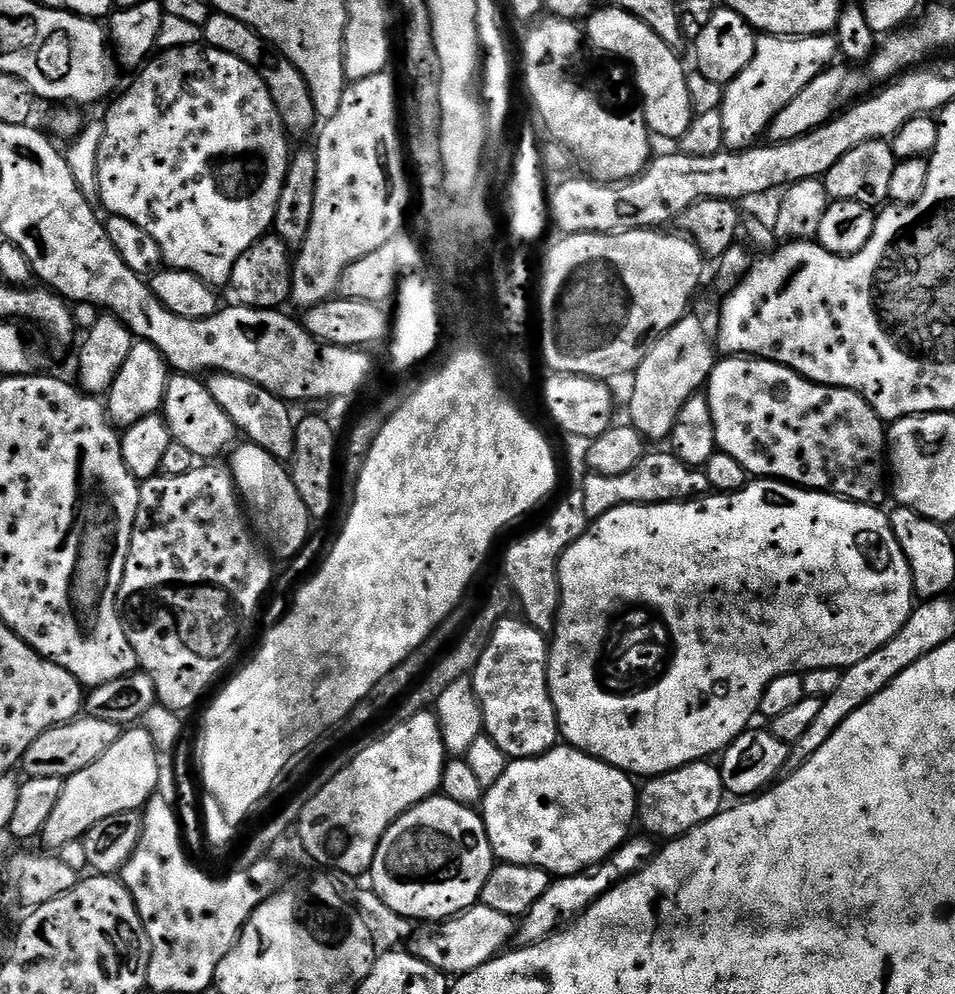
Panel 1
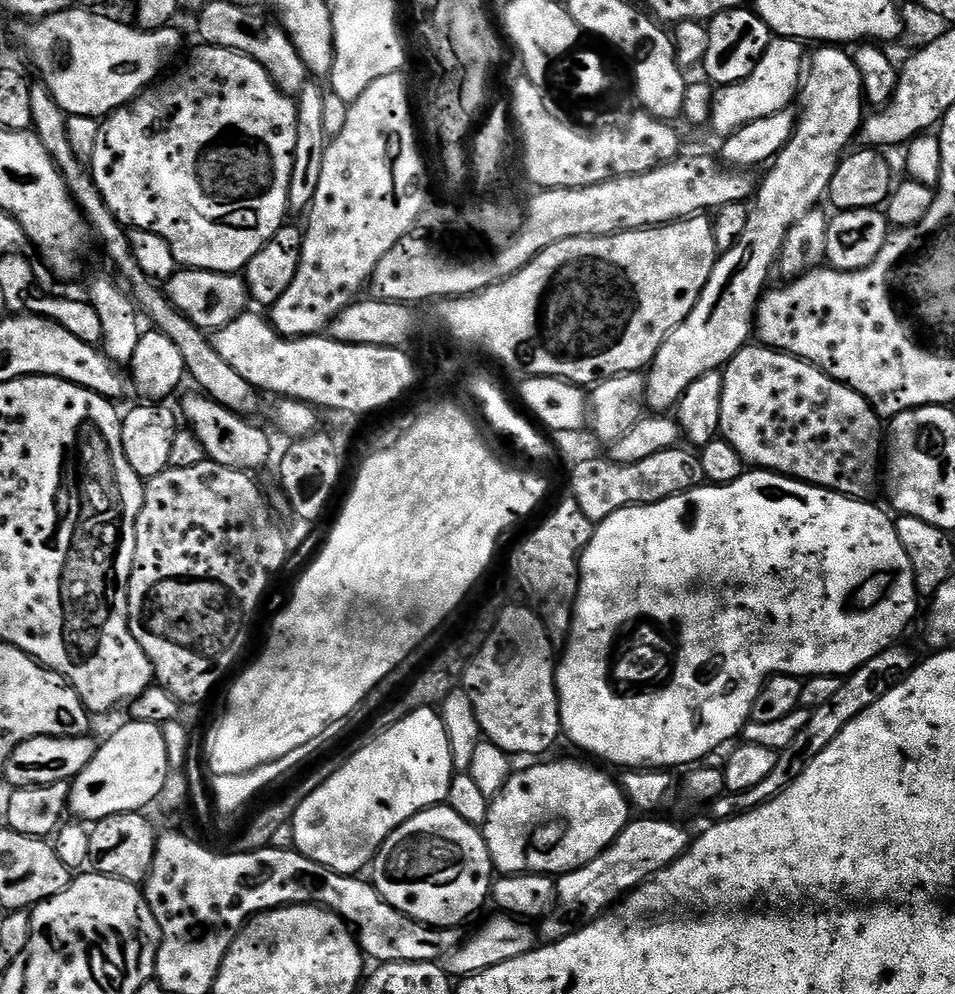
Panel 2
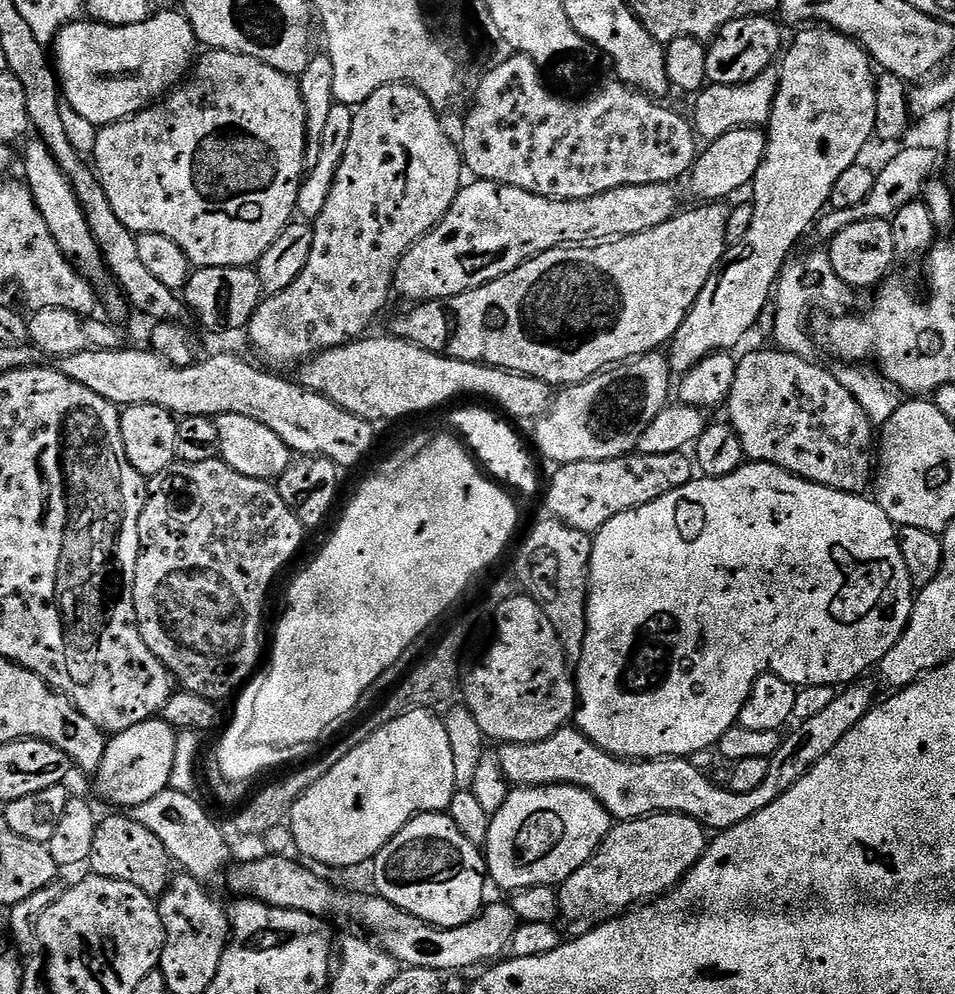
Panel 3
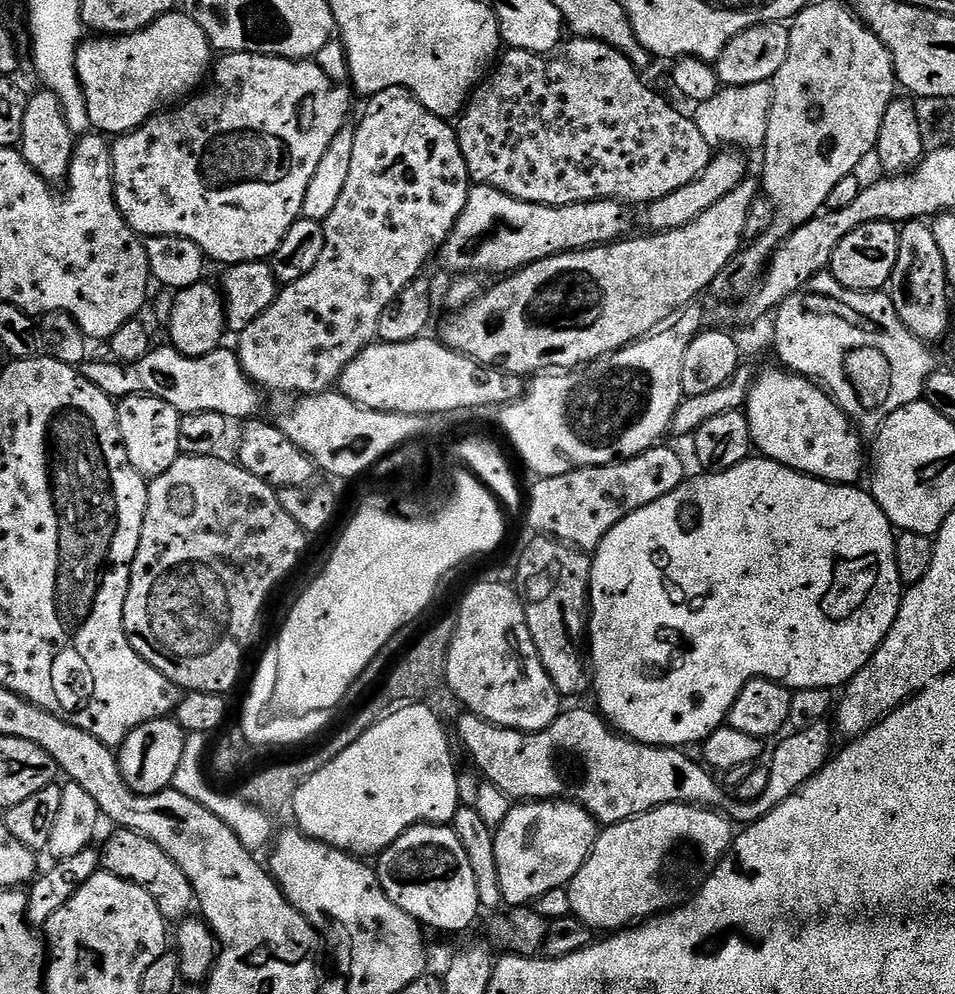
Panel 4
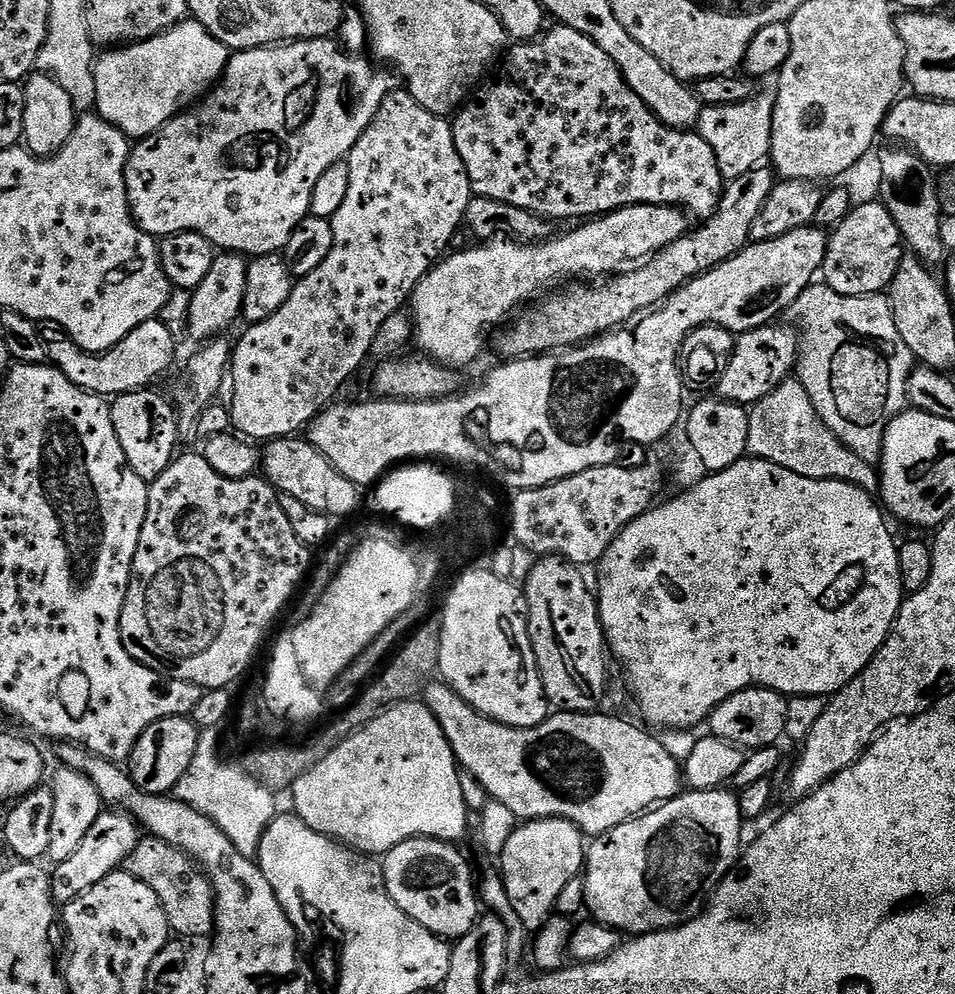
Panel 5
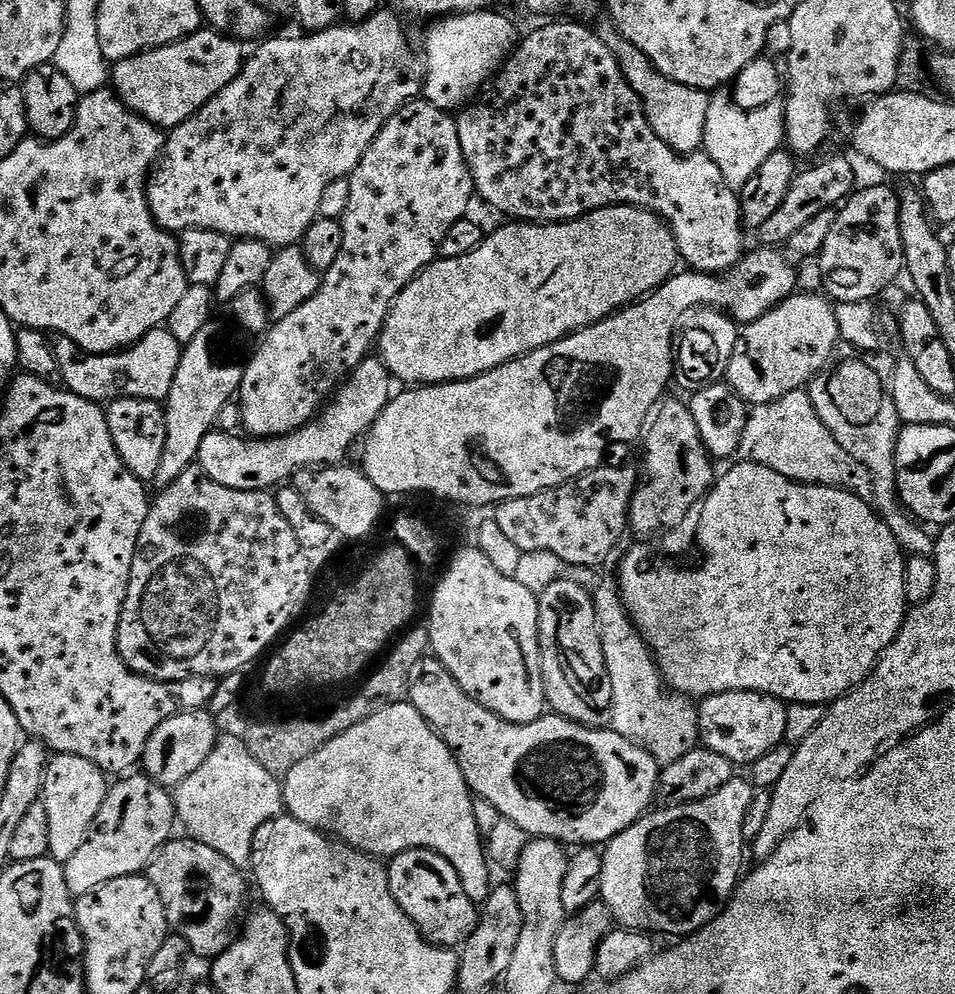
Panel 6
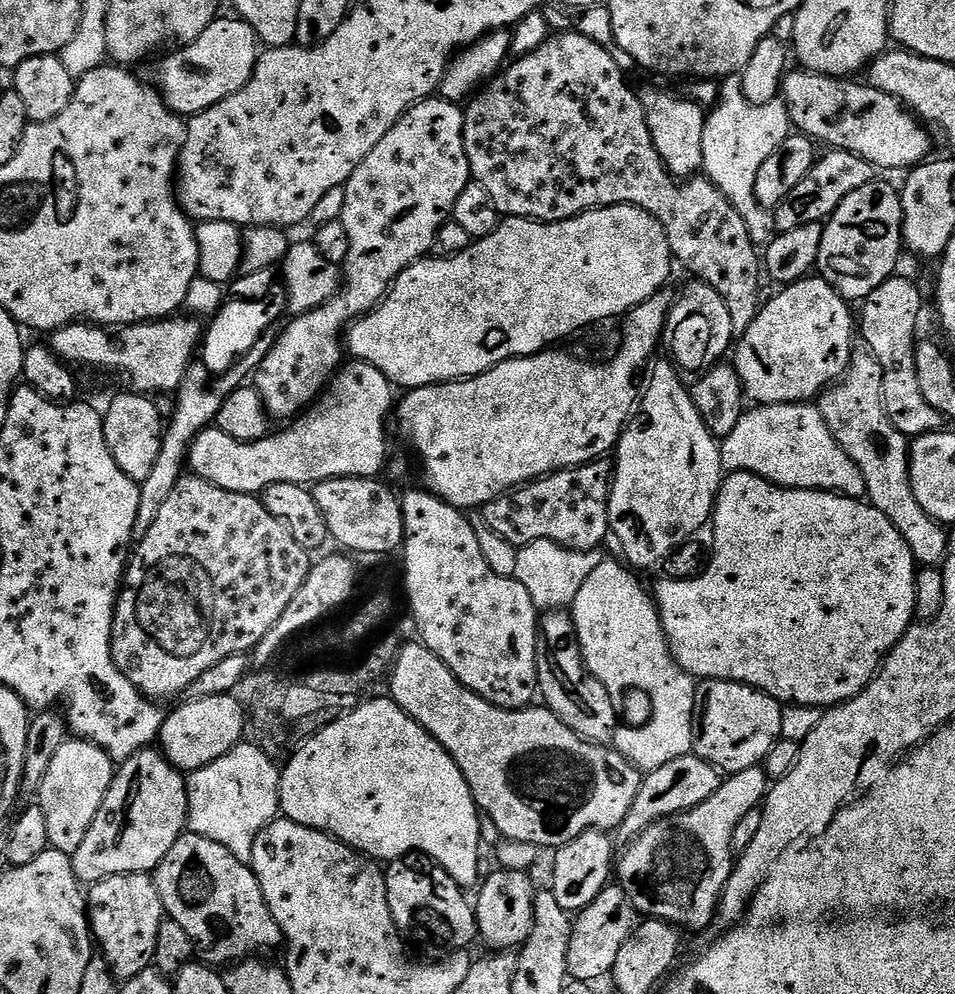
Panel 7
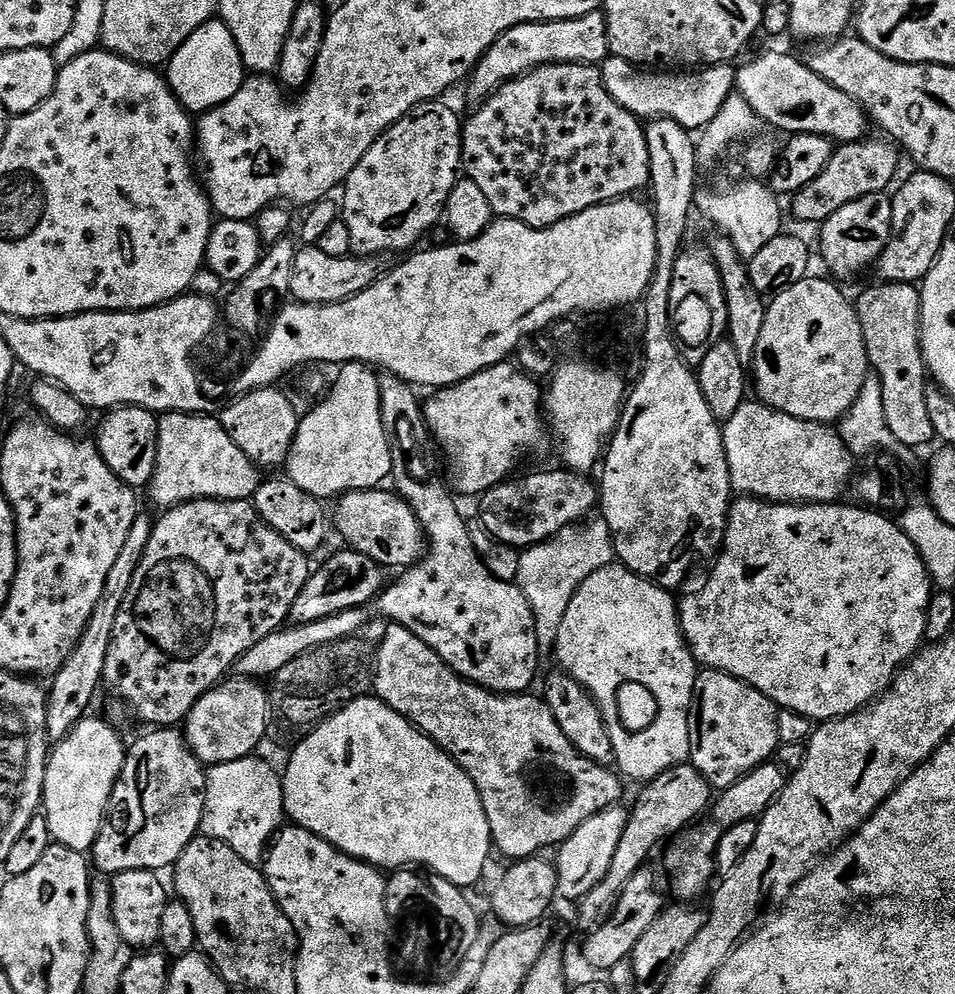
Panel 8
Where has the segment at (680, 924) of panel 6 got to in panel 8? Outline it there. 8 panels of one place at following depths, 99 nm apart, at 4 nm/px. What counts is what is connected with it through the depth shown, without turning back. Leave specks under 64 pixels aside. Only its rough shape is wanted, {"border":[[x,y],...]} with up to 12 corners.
{"border":[[779,763],[758,765],[714,804],[719,826],[667,845],[668,884],[692,902],[718,872],[722,829],[756,820],[782,794]]}

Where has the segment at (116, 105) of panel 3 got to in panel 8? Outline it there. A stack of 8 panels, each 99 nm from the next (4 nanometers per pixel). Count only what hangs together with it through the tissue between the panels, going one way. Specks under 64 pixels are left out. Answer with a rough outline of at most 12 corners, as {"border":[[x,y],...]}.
{"border":[[223,20],[178,46],[166,79],[181,106],[209,112],[238,94],[244,59]]}

